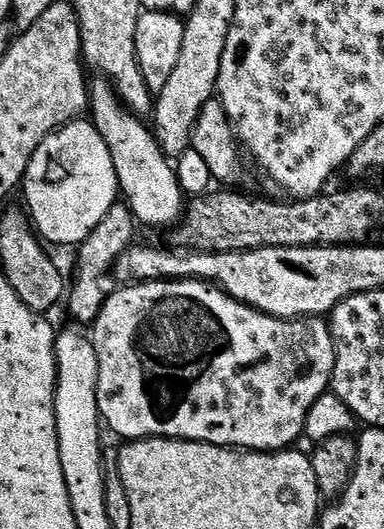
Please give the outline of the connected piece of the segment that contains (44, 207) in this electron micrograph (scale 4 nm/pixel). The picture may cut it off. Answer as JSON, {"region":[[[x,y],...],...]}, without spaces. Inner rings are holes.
{"region":[[[67,123],[45,137],[29,161],[22,191],[27,198],[26,210],[40,239],[72,248],[86,241],[121,195],[109,145],[105,145],[95,124]]]}

